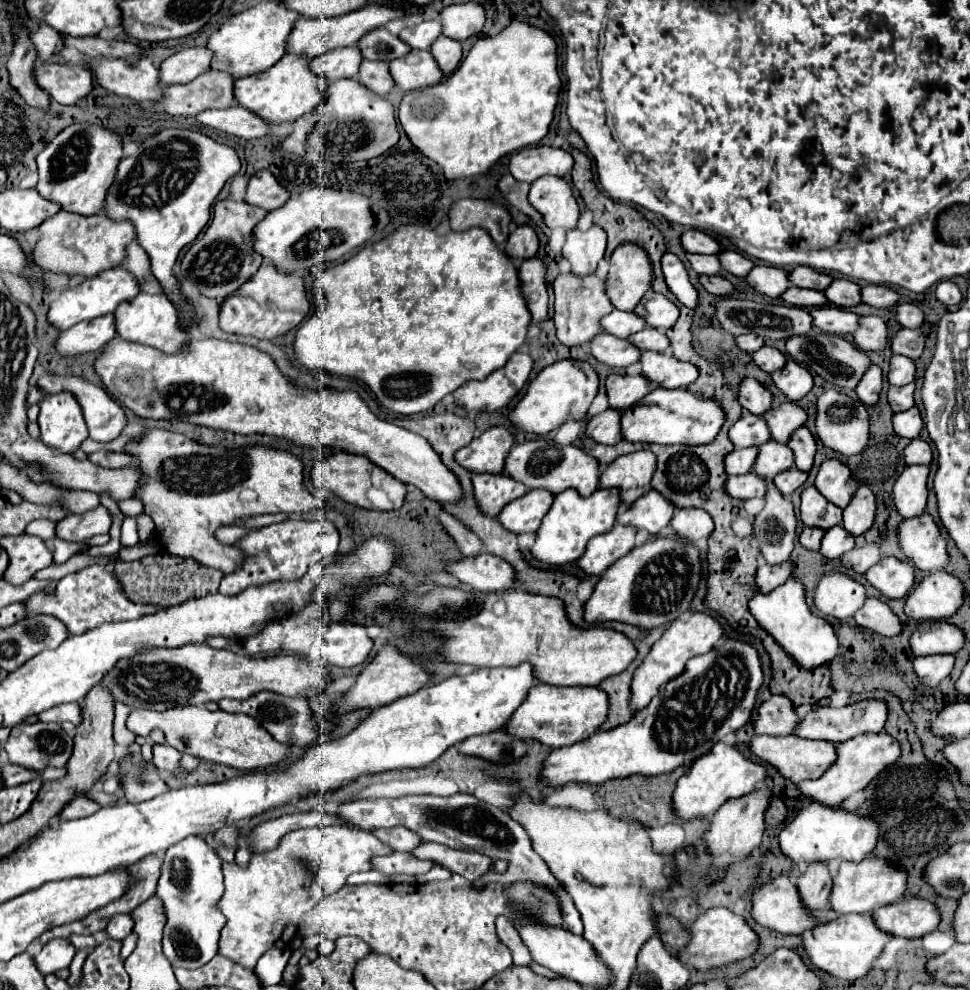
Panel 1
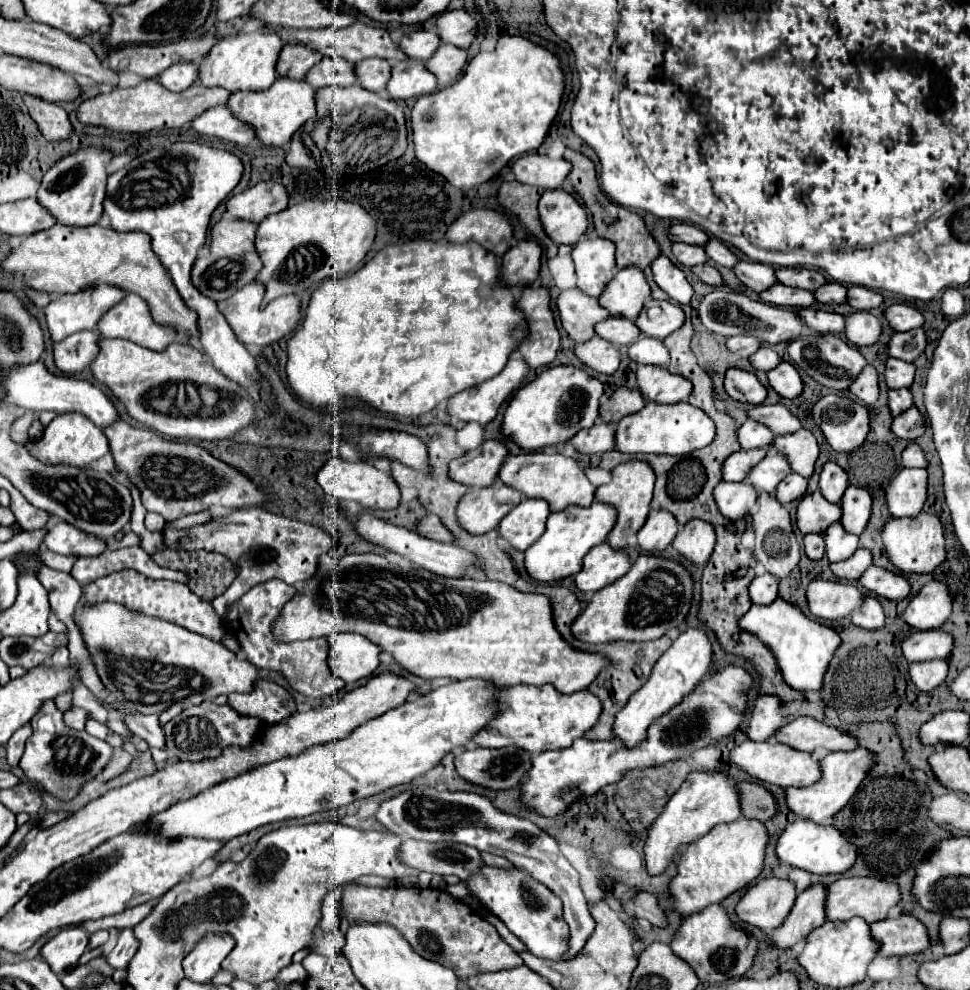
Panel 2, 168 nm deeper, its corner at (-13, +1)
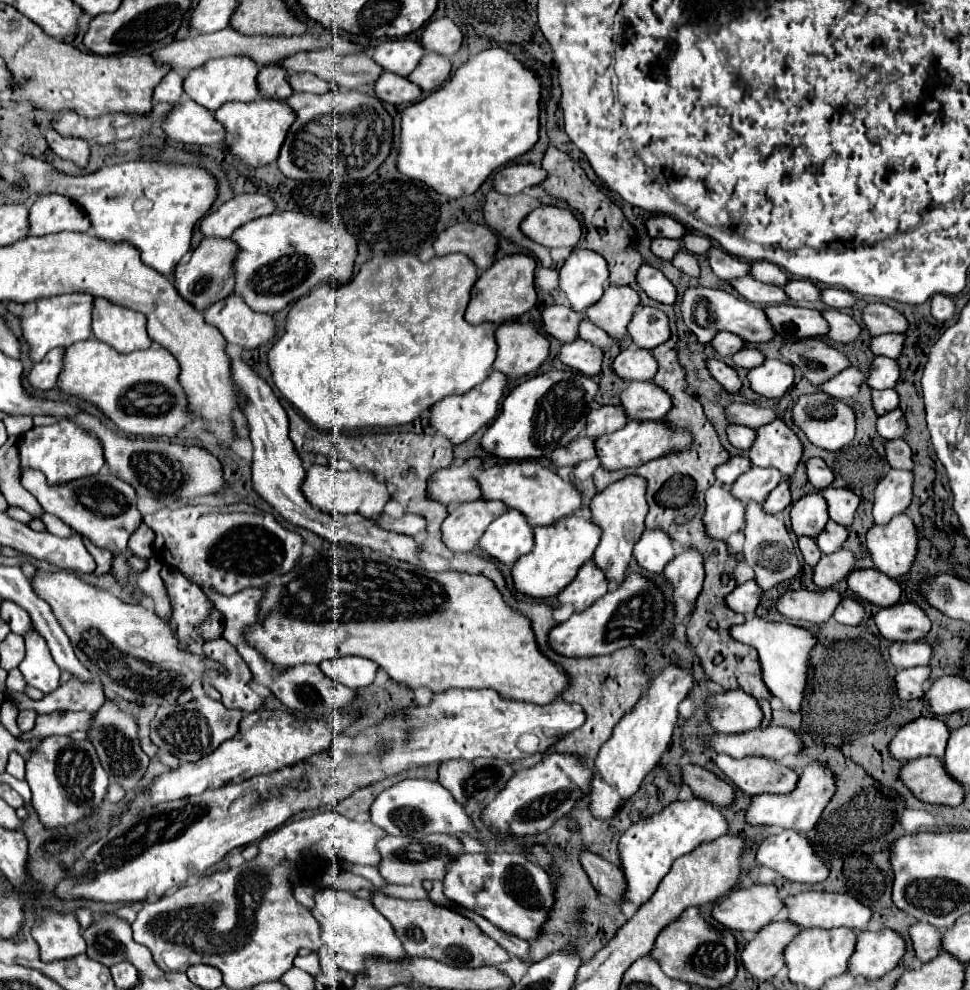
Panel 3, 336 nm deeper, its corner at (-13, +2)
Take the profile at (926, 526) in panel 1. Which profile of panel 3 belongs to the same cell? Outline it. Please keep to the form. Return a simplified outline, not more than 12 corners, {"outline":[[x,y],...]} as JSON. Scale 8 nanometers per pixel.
{"outline":[[905,515],[873,525],[875,567],[897,579],[919,555],[921,531]]}

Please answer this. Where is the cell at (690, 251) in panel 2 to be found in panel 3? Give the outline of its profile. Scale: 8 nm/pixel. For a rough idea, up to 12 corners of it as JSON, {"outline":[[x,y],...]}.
{"outline":[[653,239],[651,249],[657,257],[673,261],[681,251],[675,239]]}

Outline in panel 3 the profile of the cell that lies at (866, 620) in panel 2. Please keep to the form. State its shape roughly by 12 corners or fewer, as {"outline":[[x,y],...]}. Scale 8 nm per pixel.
{"outline":[[845,597],[833,619],[843,625],[859,625],[865,607],[859,599]]}

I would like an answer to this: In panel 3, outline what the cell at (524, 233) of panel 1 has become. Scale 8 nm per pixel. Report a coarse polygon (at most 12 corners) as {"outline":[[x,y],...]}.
{"outline":[[497,259],[477,279],[465,319],[501,325],[535,301],[535,259]]}

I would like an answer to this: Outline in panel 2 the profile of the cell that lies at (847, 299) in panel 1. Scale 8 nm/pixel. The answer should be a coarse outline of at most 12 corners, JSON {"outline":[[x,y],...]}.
{"outline":[[827,282],[813,292],[815,302],[845,302],[845,286]]}

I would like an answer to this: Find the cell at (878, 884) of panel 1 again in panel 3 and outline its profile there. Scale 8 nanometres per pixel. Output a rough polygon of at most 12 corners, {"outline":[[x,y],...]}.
{"outline":[[799,893],[787,917],[803,929],[865,931],[873,909],[849,893]]}

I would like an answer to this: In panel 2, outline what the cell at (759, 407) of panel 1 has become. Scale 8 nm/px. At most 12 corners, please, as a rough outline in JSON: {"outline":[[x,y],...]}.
{"outline":[[729,368],[725,392],[737,402],[761,404],[767,390],[745,370]]}

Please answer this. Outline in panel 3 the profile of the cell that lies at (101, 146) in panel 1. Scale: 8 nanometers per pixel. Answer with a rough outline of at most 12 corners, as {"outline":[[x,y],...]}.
{"outline":[[37,197],[31,235],[89,231],[77,201]]}

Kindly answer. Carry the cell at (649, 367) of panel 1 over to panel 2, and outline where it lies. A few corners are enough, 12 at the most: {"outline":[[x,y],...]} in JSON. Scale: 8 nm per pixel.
{"outline":[[659,366],[637,368],[647,402],[677,404],[689,398],[689,380]]}

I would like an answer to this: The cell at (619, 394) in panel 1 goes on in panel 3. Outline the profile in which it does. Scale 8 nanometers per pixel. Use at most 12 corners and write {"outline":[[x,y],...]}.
{"outline":[[621,405],[587,415],[587,437],[613,433],[627,423]]}

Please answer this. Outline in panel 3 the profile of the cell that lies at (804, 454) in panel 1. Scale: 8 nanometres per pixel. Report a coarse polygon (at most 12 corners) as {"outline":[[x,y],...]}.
{"outline":[[783,419],[757,429],[749,459],[793,475],[803,443]]}

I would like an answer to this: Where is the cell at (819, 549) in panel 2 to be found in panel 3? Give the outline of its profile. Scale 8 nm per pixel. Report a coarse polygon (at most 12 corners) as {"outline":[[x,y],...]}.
{"outline":[[799,537],[799,549],[807,565],[815,567],[821,551],[815,539]]}

